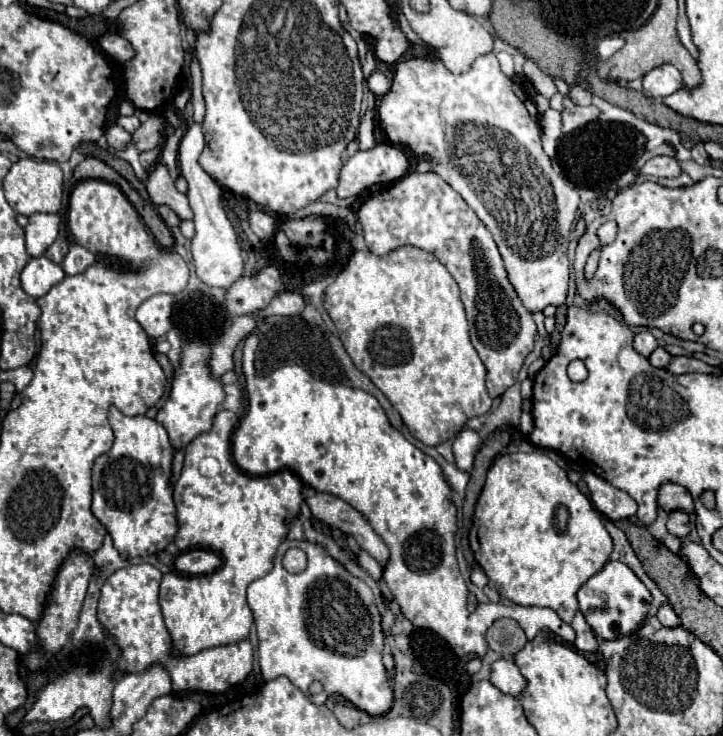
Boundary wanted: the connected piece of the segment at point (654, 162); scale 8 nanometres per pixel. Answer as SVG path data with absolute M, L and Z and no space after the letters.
M655 156L651 160L645 162L645 166L641 168L641 174L649 174L649 176L663 176L663 178L675 178L679 176L683 170L677 164L675 158L669 156Z

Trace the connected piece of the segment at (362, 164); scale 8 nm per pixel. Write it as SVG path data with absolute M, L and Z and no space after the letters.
M377 144L373 150L357 152L339 172L337 198L351 198L381 182L395 182L409 170L409 156L401 146Z

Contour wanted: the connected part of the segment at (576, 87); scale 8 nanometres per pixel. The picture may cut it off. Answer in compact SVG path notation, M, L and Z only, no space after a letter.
M575 82L575 84L569 84L569 98L571 98L575 104L579 104L579 106L589 106L593 94L591 94L591 90L589 90L587 86Z

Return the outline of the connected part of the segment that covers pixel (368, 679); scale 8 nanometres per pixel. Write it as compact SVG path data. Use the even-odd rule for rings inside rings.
M283 540L273 558L273 568L267 576L255 580L247 588L247 604L253 612L257 638L259 638L259 666L265 680L273 680L277 676L287 676L307 698L315 704L323 704L317 696L309 694L311 682L319 680L323 684L323 694L341 694L355 708L367 712L369 716L383 716L391 708L393 688L389 686L387 670L381 660L383 652L383 628L381 614L375 606L375 598L371 588L351 572L347 572L321 544L309 540ZM289 548L301 548L307 554L307 570L301 574L289 574L281 566L281 558Z

